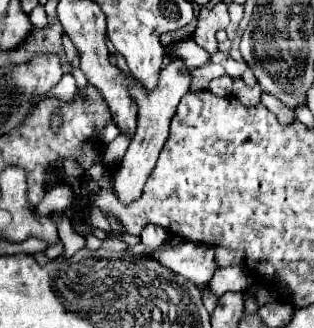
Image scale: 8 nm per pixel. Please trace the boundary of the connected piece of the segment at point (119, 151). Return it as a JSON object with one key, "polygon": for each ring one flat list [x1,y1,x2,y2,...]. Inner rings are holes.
{"polygon":[[120,134,111,141,105,147,105,153,103,154,103,162,105,165,114,167,120,165,132,138,133,136,131,135]]}

